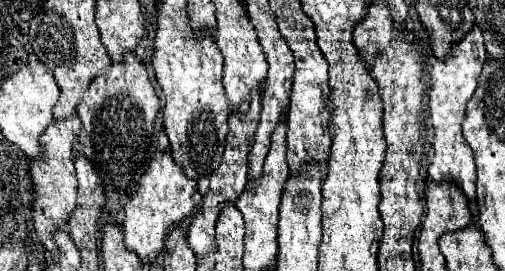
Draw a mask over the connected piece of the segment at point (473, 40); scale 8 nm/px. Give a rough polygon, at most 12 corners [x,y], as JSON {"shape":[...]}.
{"shape":[[478,27],[428,55],[434,159],[428,175],[476,199],[466,103],[486,59]]}

